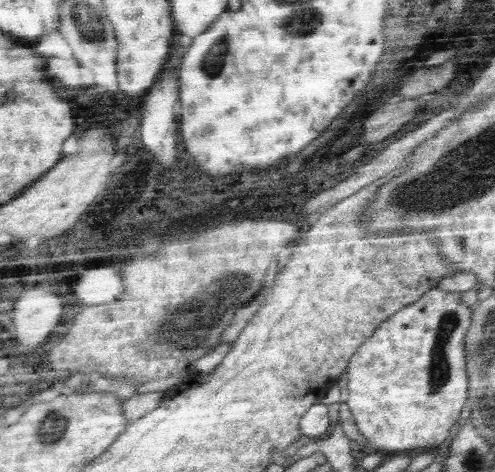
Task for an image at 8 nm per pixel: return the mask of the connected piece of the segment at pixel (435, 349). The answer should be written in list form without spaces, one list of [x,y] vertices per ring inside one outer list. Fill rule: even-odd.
[[[431,289],[385,321],[353,354],[346,370],[349,392],[346,402],[369,448],[380,452],[427,450],[442,444],[448,438],[450,427],[459,420],[462,409],[467,406],[470,386],[466,373],[464,336],[472,320],[472,308],[462,304],[460,298],[462,294],[458,292]]]

